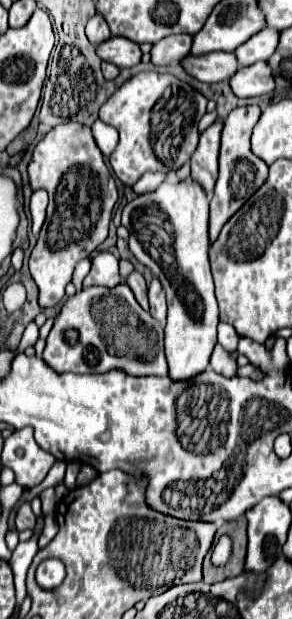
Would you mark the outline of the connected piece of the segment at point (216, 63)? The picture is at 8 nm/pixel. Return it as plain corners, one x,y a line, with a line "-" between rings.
222,51
206,53
200,57
188,55
188,57
184,57
182,65
192,77
196,77
198,81
204,81
204,83
230,81
232,73
236,73
236,69
240,67
234,53
222,53

